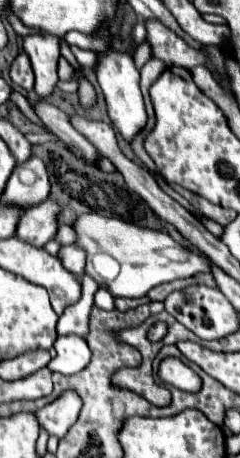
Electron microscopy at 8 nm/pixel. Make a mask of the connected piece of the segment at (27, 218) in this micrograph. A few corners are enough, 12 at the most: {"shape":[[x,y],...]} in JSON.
{"shape":[[54,199],[28,207],[16,237],[44,247],[56,237],[62,205]]}

